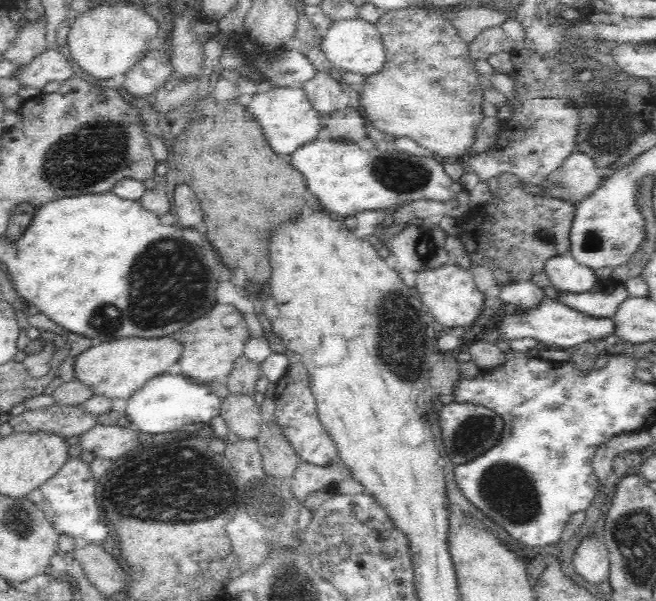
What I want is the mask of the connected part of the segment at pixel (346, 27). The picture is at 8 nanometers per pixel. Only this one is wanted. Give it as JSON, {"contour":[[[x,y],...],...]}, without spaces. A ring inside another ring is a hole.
{"contour":[[[342,20],[330,26],[323,37],[321,48],[332,65],[362,76],[370,77],[380,74],[385,69],[388,57],[382,35],[377,26],[360,20]]]}

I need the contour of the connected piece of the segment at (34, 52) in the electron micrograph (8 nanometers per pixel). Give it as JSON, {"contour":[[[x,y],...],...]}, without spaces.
{"contour":[[[38,19],[38,24],[28,24],[19,30],[16,38],[11,42],[3,58],[13,62],[20,70],[27,68],[46,52],[45,27],[46,21]]]}

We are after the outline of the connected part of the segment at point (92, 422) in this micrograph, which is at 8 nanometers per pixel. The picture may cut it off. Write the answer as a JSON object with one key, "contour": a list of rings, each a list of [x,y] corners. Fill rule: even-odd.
{"contour":[[[60,404],[40,406],[14,416],[10,425],[14,431],[48,429],[67,437],[84,435],[101,423],[101,415],[86,409],[82,404]]]}

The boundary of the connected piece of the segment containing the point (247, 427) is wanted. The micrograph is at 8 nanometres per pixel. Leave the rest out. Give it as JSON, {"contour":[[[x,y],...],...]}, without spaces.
{"contour":[[[229,392],[221,398],[221,418],[226,420],[230,431],[246,440],[258,434],[261,418],[260,406],[247,394]]]}

